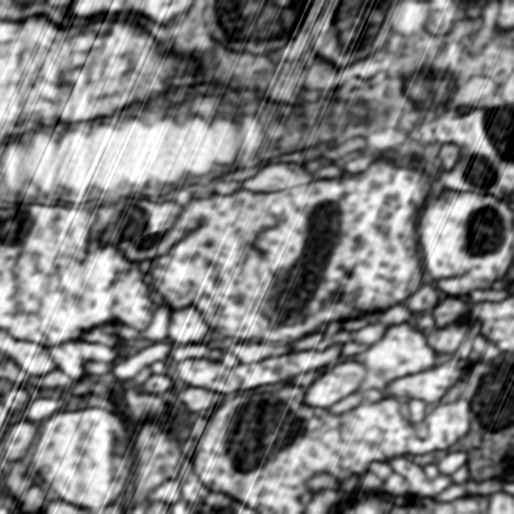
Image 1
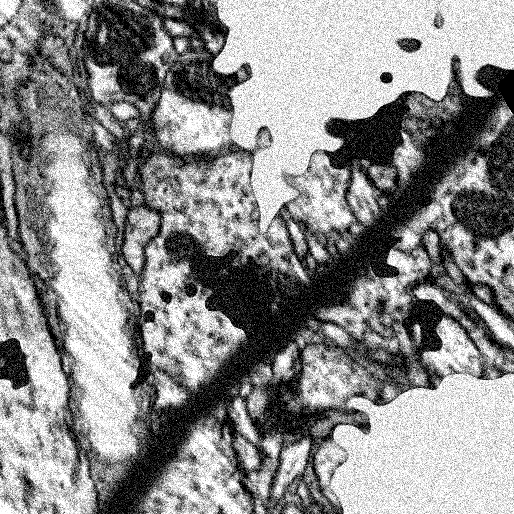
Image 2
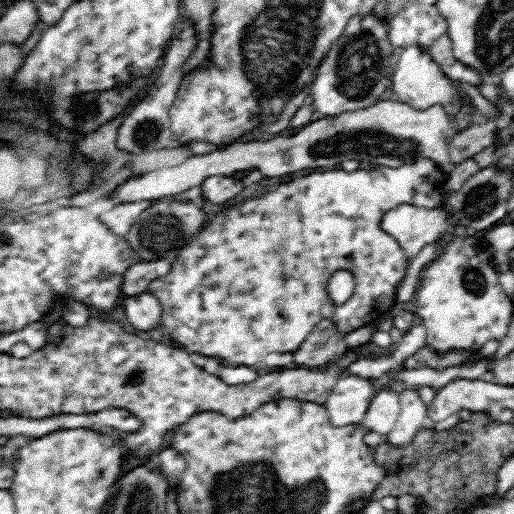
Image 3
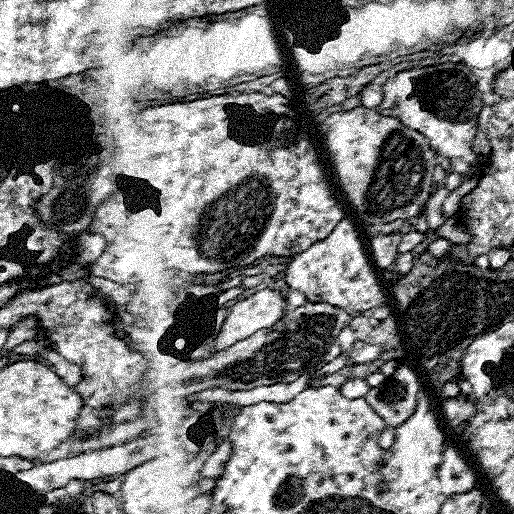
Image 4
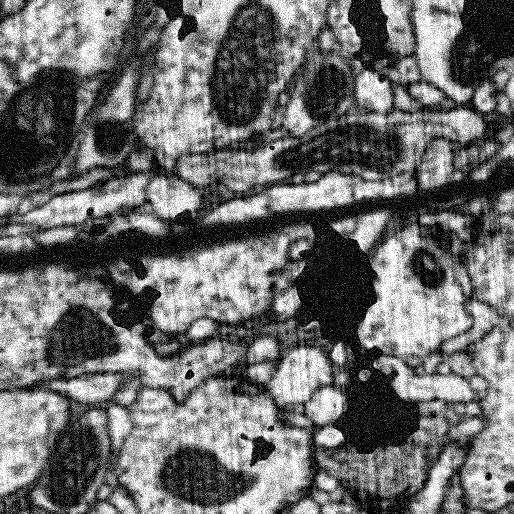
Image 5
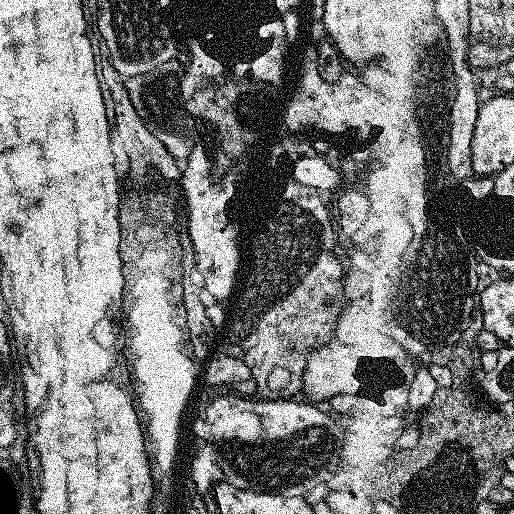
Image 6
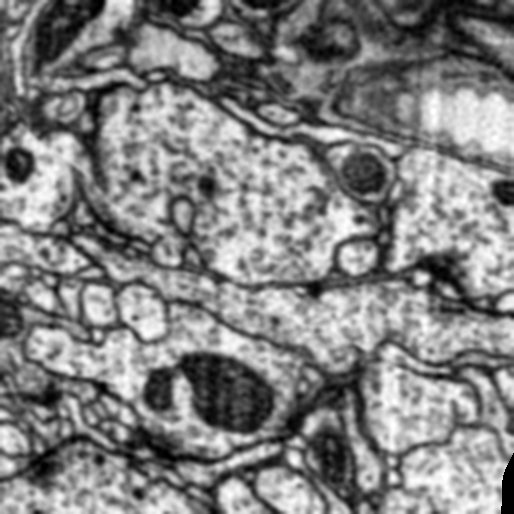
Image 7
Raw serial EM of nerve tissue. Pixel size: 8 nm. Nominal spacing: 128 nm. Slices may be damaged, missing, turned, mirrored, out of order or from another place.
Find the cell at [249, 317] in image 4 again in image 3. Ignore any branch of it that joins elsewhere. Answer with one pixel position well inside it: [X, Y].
[351, 397]

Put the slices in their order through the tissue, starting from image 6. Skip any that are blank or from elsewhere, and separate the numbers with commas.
6, 4, 2, 1, 7, 3, 5

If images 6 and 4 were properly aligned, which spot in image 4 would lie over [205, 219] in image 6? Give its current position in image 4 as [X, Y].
[195, 105]

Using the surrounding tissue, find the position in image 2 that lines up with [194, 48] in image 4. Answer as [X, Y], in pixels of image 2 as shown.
[82, 313]

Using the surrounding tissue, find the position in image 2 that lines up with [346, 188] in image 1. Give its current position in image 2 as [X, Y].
[158, 223]

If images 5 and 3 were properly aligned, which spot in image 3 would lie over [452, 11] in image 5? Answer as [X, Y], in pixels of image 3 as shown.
[479, 2]

